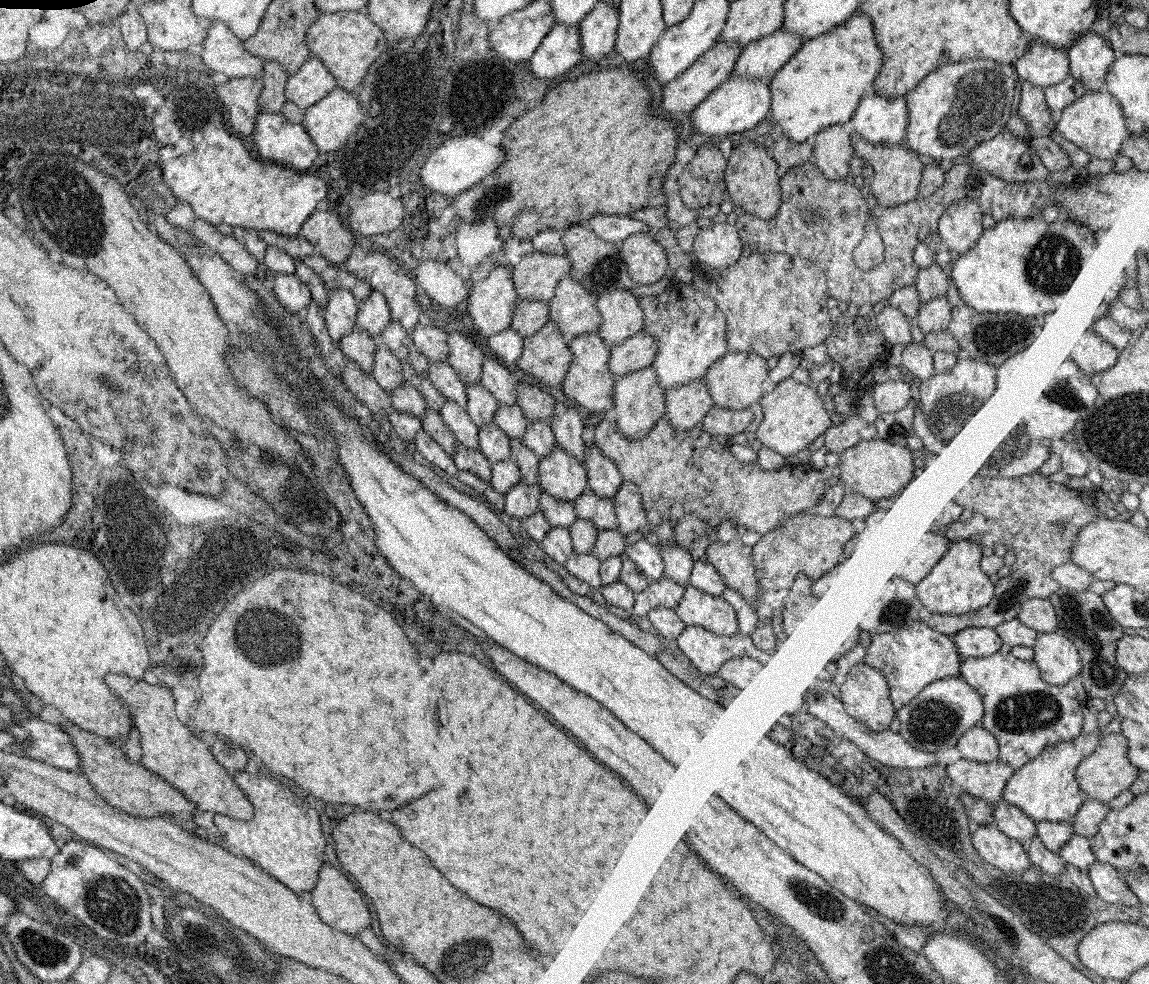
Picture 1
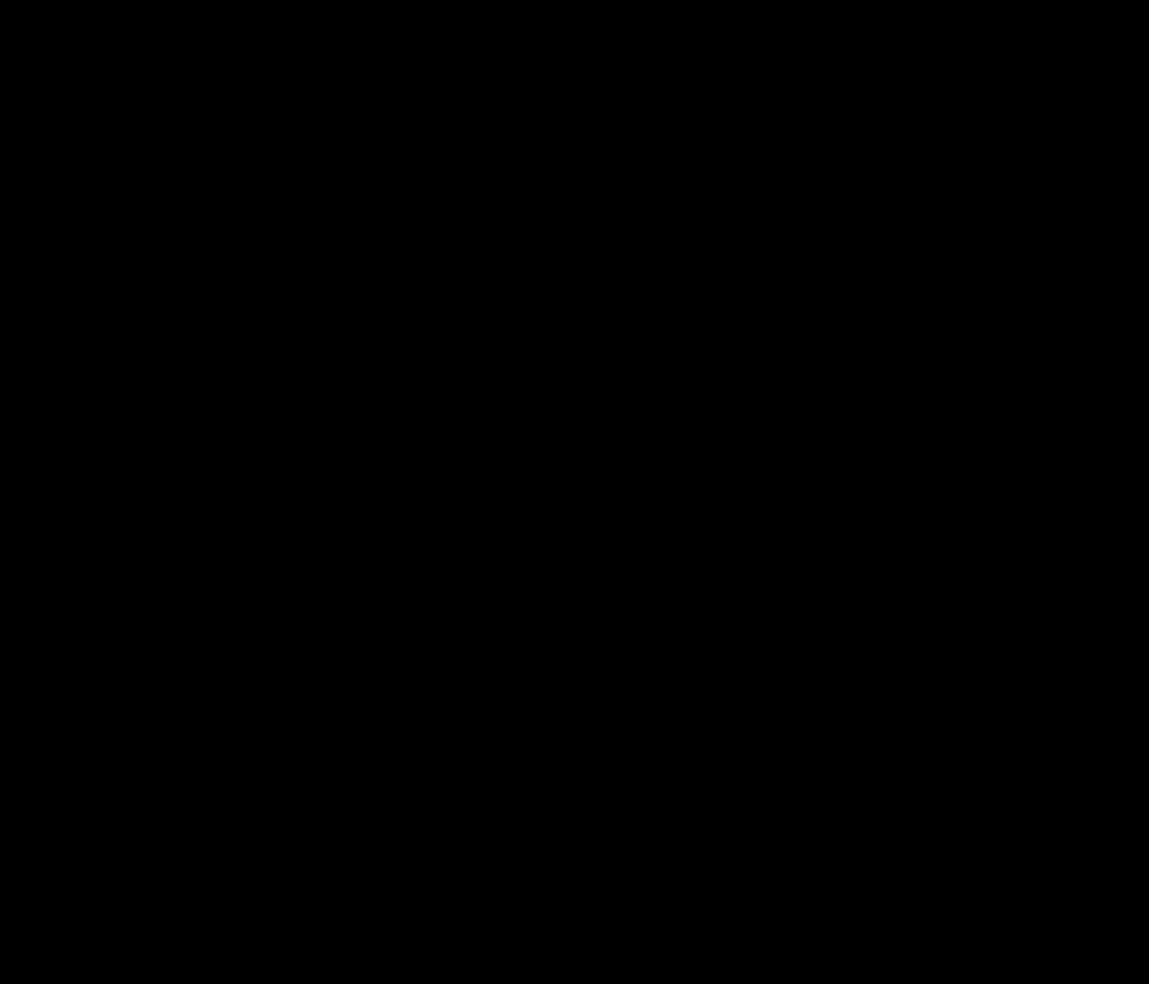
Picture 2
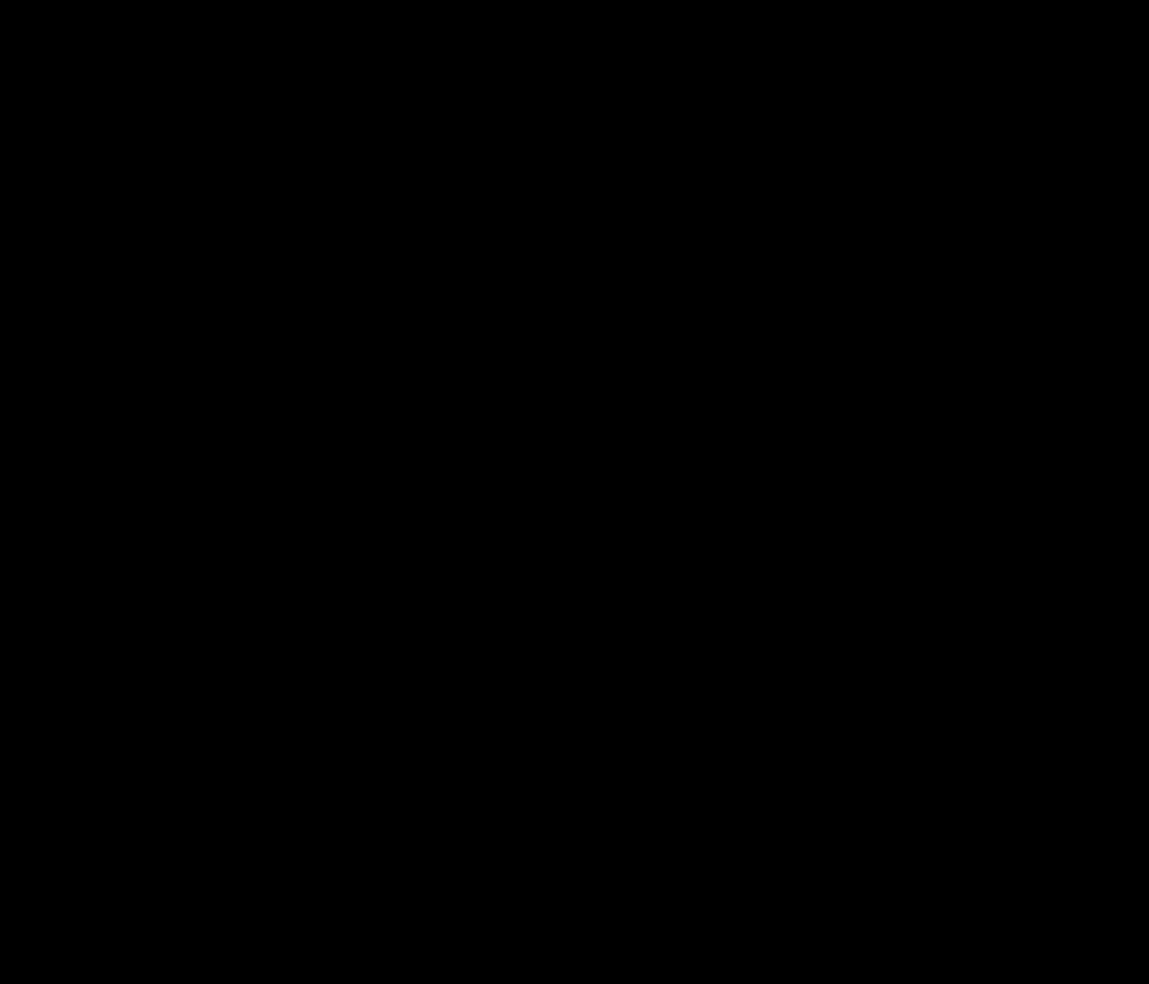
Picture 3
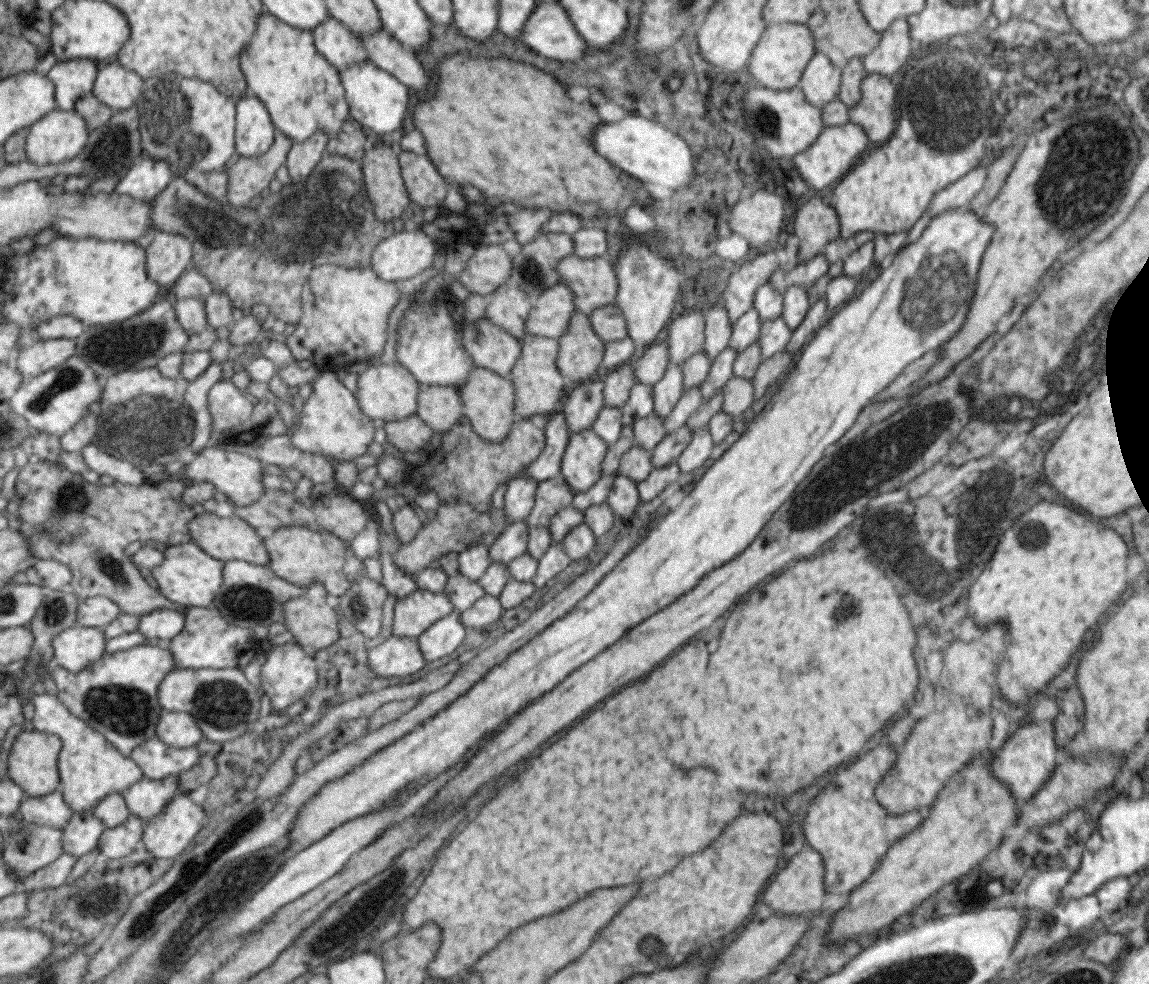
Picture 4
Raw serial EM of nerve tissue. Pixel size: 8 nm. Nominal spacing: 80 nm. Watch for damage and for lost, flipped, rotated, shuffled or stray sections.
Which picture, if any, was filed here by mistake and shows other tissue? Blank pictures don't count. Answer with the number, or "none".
none

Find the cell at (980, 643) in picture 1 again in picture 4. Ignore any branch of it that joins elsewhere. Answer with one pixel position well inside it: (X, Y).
(165, 624)

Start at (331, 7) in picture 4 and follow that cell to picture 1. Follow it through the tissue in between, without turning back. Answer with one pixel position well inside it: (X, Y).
(756, 15)

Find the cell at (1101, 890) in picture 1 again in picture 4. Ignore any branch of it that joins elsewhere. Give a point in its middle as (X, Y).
(56, 874)

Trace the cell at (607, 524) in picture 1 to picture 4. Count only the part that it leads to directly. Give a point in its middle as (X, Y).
(551, 496)

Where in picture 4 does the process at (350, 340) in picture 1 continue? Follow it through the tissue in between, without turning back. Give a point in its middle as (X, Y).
(773, 337)

